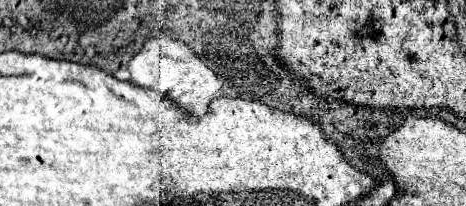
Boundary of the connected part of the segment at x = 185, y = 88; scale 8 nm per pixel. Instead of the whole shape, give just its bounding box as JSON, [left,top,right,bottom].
[129,36,223,116]

